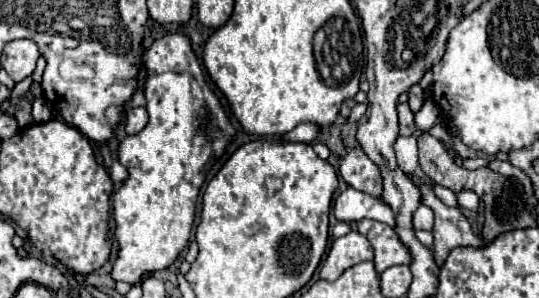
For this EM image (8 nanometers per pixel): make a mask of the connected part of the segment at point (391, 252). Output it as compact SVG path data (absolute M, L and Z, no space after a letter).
M358 220L356 226L358 232L366 236L374 248L374 268L378 274L390 266L410 262L410 254L406 252L406 246L398 240L392 226L376 220Z

